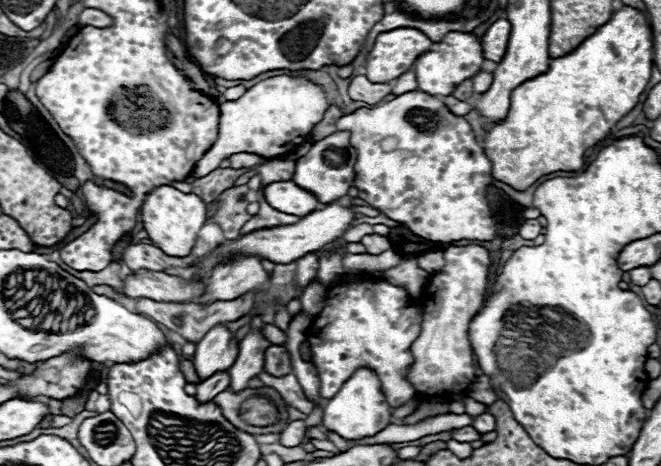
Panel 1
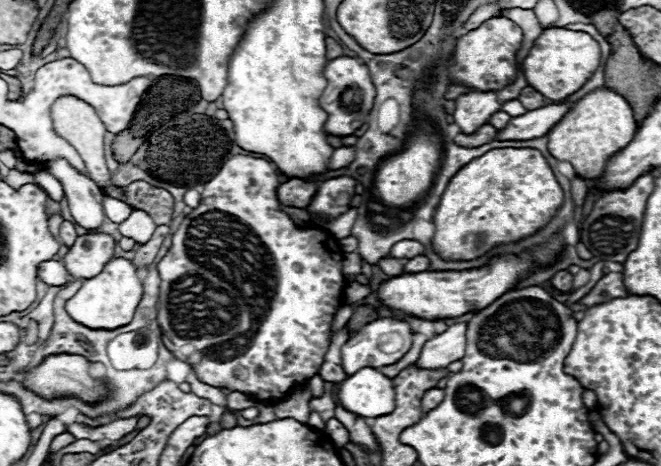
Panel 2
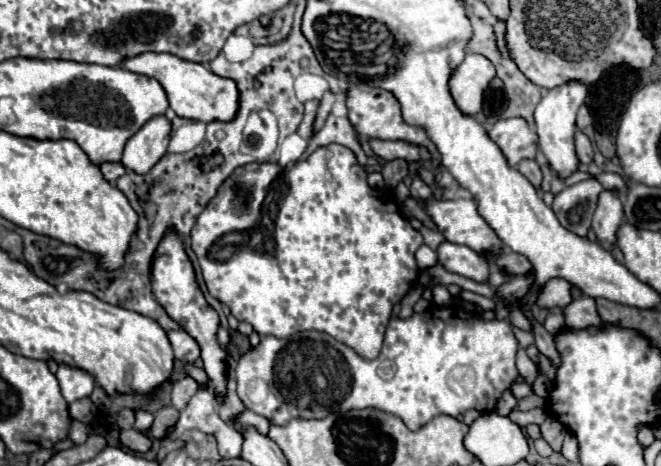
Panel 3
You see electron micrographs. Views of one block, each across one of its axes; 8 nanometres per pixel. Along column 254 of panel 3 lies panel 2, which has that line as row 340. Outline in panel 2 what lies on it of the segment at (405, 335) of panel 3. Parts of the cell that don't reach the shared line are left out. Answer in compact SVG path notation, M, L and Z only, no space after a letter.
M378 318L374 322L364 324L360 330L352 332L346 340L346 344L342 346L342 366L346 374L354 374L356 370L360 370L360 366L390 366L394 362L398 362L412 346L412 330L408 320L404 318Z

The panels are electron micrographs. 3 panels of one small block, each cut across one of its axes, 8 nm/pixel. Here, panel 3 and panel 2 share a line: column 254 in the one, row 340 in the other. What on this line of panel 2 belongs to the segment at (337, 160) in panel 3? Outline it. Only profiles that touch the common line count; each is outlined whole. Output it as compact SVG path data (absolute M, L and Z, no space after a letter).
M244 154L232 156L224 166L218 170L218 174L204 184L204 190L200 192L202 200L198 208L188 208L190 212L184 216L180 228L172 236L172 246L168 254L158 262L158 276L160 276L160 300L158 300L158 324L162 330L162 342L166 348L180 360L188 362L196 376L212 386L224 386L230 390L238 390L242 394L248 394L260 402L278 402L284 396L288 396L296 386L304 384L312 376L318 374L320 364L324 362L324 354L328 352L330 338L332 338L332 320L338 308L342 306L342 294L346 288L346 278L342 272L342 260L344 252L338 244L338 240L322 230L322 228L298 228L294 220L280 210L278 202L278 174L276 164L264 158L252 158Z

